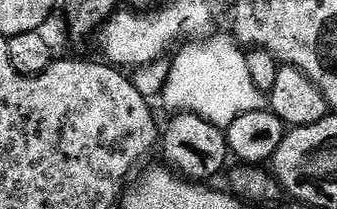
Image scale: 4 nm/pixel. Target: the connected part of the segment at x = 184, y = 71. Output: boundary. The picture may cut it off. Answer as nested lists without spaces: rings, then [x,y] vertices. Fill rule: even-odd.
[[[212,32],[206,39],[195,39],[184,44],[170,58],[171,66],[168,67],[167,78],[163,81],[163,105],[171,109],[172,114],[201,115],[201,119],[226,131],[239,116],[266,110],[269,97],[253,83],[246,63],[247,53],[239,42],[234,36],[227,34],[226,37],[219,32]]]

